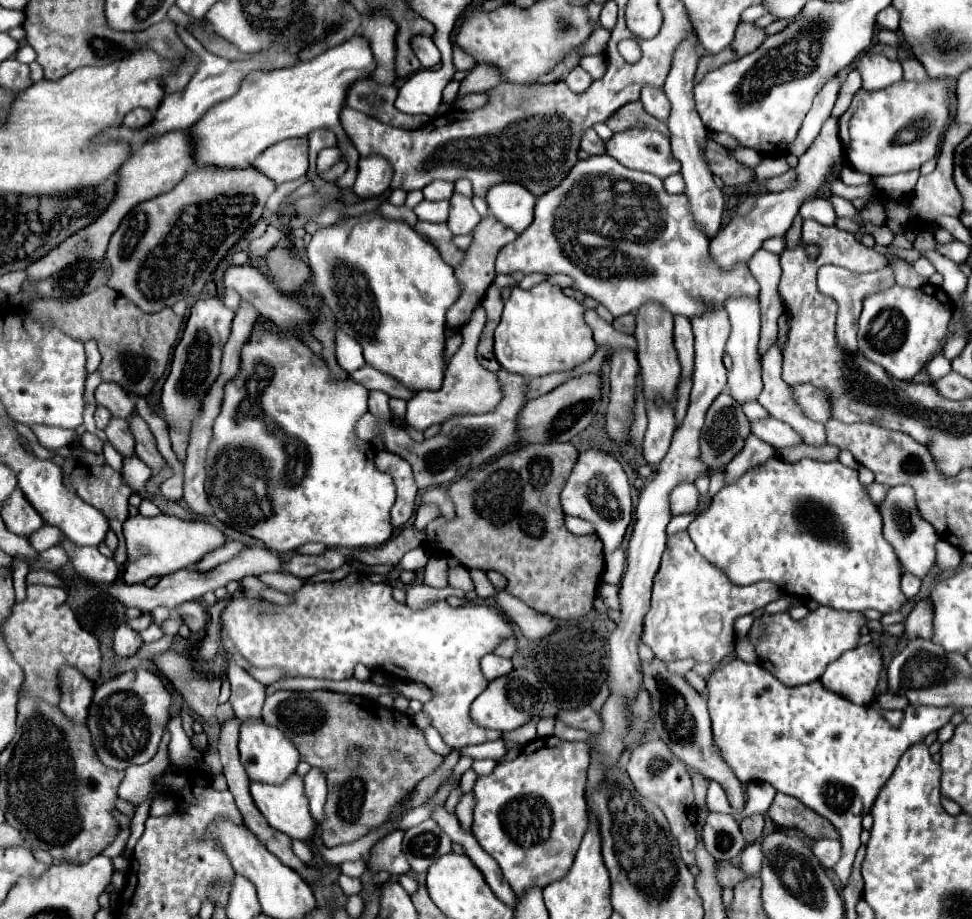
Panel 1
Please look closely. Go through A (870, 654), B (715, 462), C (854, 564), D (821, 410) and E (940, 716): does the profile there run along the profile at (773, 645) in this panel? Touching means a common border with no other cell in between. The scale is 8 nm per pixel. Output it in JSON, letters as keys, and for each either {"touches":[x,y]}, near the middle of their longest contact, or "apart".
{"A":{"touches":[835,660]},"B":"apart","C":{"touches":[839,609]},"D":"apart","E":{"touches":[780,680]}}

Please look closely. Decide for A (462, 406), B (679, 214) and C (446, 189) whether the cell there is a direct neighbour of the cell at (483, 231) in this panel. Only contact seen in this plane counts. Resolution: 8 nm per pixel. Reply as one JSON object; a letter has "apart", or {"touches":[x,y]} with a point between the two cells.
{"A":{"touches":[469,318]},"B":{"touches":[499,249]},"C":"apart"}

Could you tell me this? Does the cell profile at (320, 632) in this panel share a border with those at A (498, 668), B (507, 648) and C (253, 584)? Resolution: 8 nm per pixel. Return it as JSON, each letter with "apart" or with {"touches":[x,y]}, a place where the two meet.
{"A":{"touches":[480,666]},"B":{"touches":[501,641]},"C":{"touches":[250,595]}}

